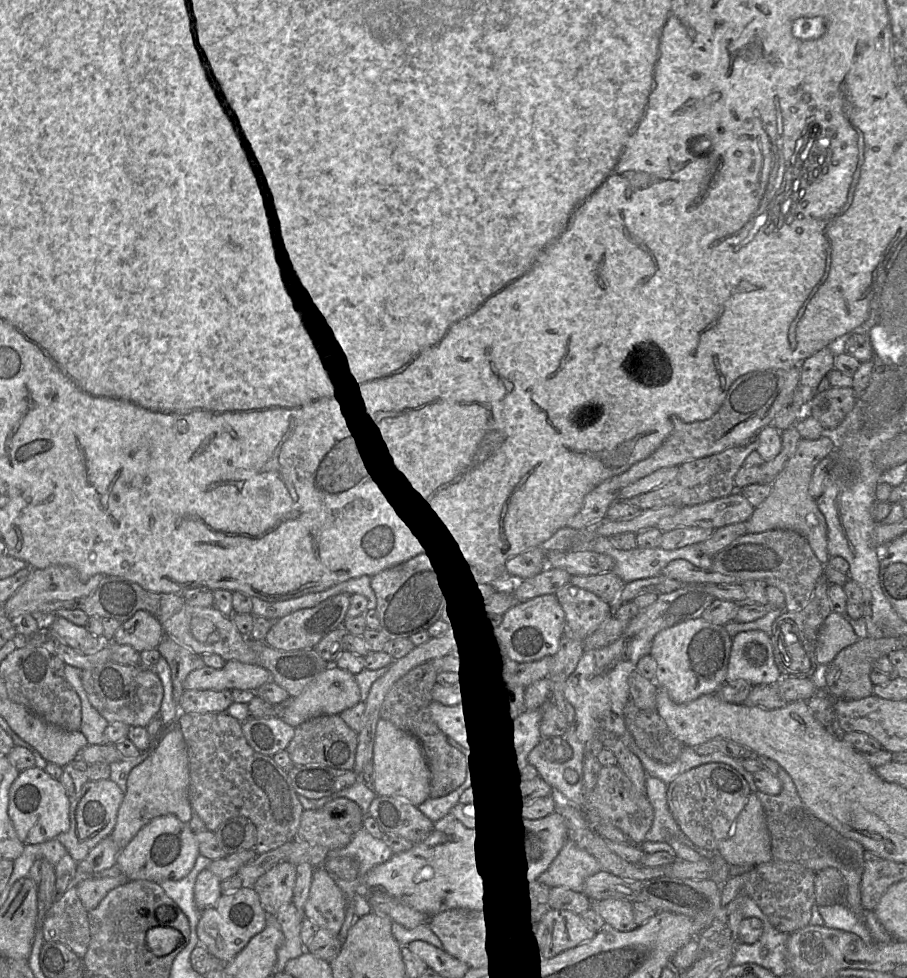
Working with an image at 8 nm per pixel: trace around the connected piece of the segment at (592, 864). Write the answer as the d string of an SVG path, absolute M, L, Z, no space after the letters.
M568 839L541 881L552 888L582 892L585 880L600 871L597 860Z

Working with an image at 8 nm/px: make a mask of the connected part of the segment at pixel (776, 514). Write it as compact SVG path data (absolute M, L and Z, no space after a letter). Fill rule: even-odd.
M834 431L826 432L827 434L818 439L801 438L794 454L772 482L771 493L754 508L751 517L745 522L748 533L761 533L773 529L789 529L799 533L806 538L822 564L828 563L830 558L827 552L827 524L817 506L817 500L809 494L809 484L818 463L835 451Z

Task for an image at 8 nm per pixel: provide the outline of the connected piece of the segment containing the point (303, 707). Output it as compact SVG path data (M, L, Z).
M334 664L322 671L297 697L288 699L280 705L273 705L275 715L292 727L322 715L340 714L360 702L360 689L355 676Z

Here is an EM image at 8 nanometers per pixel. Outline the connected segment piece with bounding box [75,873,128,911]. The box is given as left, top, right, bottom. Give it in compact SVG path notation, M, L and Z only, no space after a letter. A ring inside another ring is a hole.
M121 873L112 877L82 879L75 883L75 887L83 907L86 911L90 911L100 903L110 890L127 881L126 876Z

